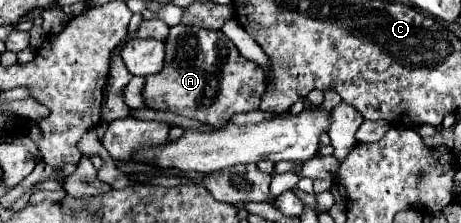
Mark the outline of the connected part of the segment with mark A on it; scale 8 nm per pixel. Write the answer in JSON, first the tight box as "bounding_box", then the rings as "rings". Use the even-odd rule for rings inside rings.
{"bounding_box":[144,25,266,127],"rings":[[[190,25],[170,27],[166,39],[166,63],[158,75],[146,77],[144,99],[150,109],[172,111],[200,123],[224,127],[240,111],[258,109],[260,95],[266,91],[264,69],[240,55],[222,31]]]}

